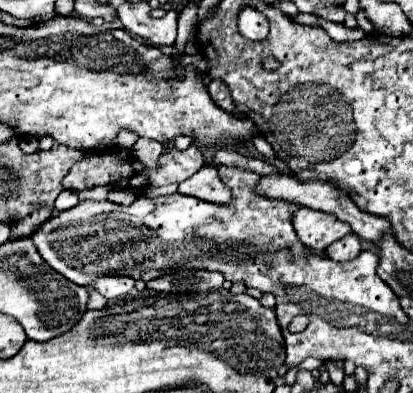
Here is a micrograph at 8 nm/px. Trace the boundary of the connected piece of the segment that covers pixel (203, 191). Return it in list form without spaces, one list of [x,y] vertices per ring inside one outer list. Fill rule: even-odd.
[[[208,164],[202,166],[200,172],[190,176],[188,180],[180,182],[178,192],[186,194],[186,196],[196,196],[200,200],[214,202],[214,204],[228,204],[232,198],[230,190],[220,182],[218,170]]]

